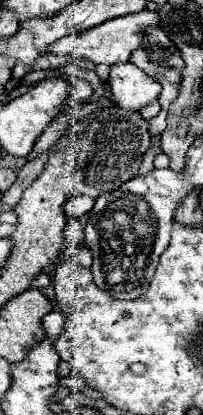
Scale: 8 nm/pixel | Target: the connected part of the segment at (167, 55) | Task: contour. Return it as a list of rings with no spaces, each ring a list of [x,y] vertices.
[[[148,26],[144,30],[144,40],[142,44],[130,54],[130,62],[136,64],[138,68],[142,68],[148,76],[152,76],[156,82],[162,84],[162,92],[158,96],[158,102],[162,106],[162,110],[150,120],[150,134],[152,136],[158,136],[162,134],[162,130],[166,128],[166,116],[168,116],[168,108],[170,104],[176,100],[178,96],[178,86],[180,86],[180,78],[182,78],[182,56],[178,54],[178,48],[172,44],[172,40],[162,32],[160,26]]]

